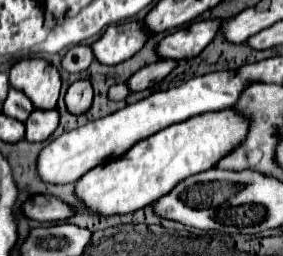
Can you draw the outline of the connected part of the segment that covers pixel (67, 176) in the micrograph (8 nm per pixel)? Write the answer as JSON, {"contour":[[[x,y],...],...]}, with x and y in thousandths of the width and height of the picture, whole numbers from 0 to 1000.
{"contour":[[[777,277],[777,285],[735,285],[721,301],[686,301],[615,348],[551,355],[473,410],[417,426],[396,449],[318,473],[318,480],[191,543],[177,566],[163,566],[141,590],[134,629],[127,629],[127,676],[155,715],[184,715],[184,723],[269,715],[325,652],[375,637],[389,621],[417,621],[466,566],[481,566],[488,551],[544,527],[551,512],[580,504],[608,480],[657,473],[707,441],[820,418],[834,402],[841,371],[869,348],[869,332],[876,324],[834,316],[827,277]]]}

